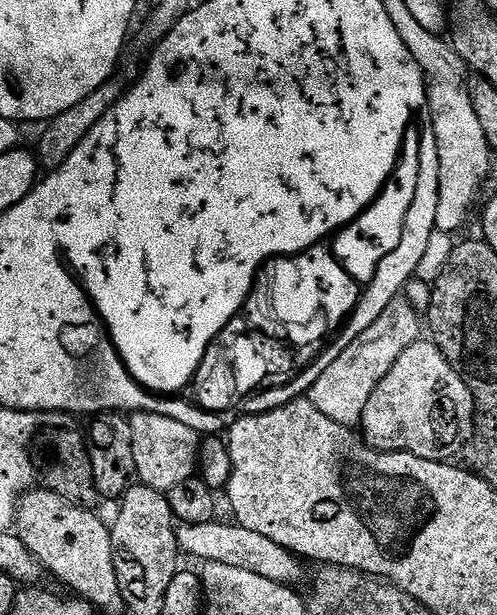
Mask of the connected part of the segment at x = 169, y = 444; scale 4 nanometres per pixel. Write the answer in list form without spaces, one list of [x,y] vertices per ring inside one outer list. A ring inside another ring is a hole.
[[[148,411],[134,412],[129,422],[136,478],[144,486],[166,493],[182,481],[194,478],[198,470],[200,432],[181,421]]]

